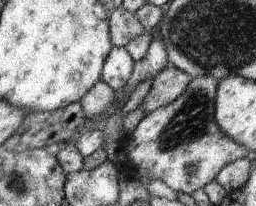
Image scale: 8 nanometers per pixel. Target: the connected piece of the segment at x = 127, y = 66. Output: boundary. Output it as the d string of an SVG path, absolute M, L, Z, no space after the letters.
M112 47L103 63L101 81L110 85L115 92L124 89L126 81L132 75L134 63L125 47Z

